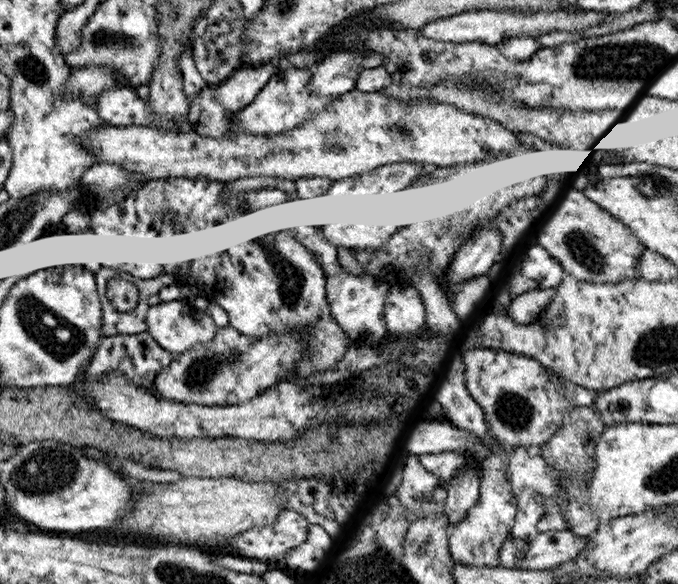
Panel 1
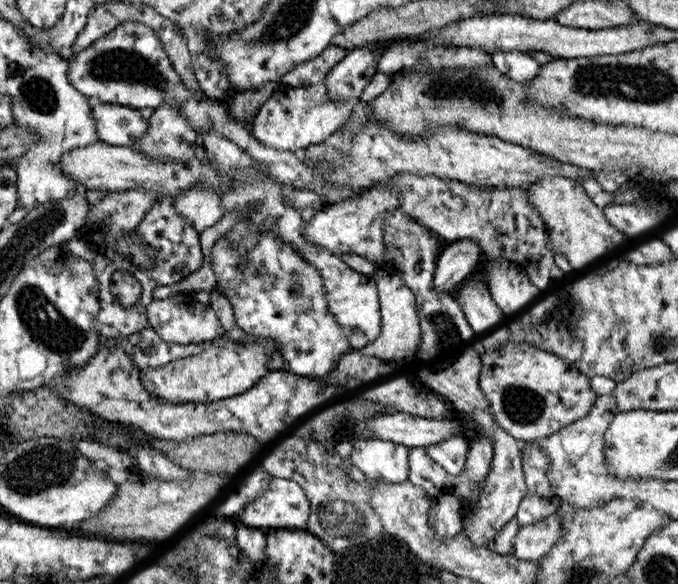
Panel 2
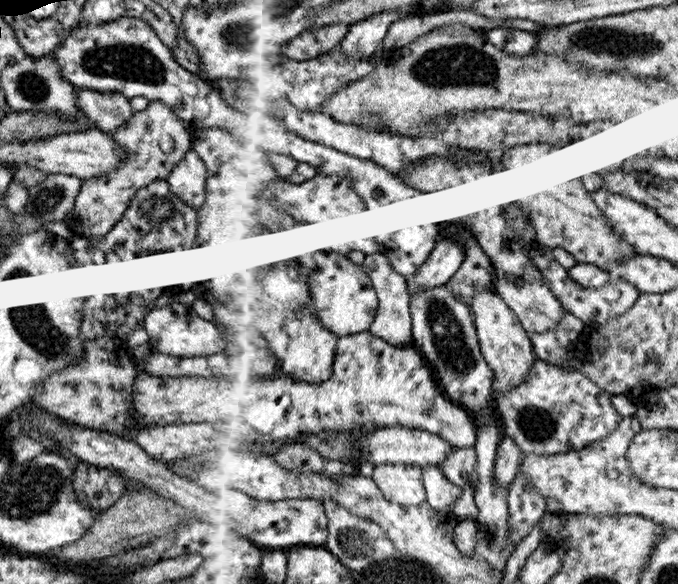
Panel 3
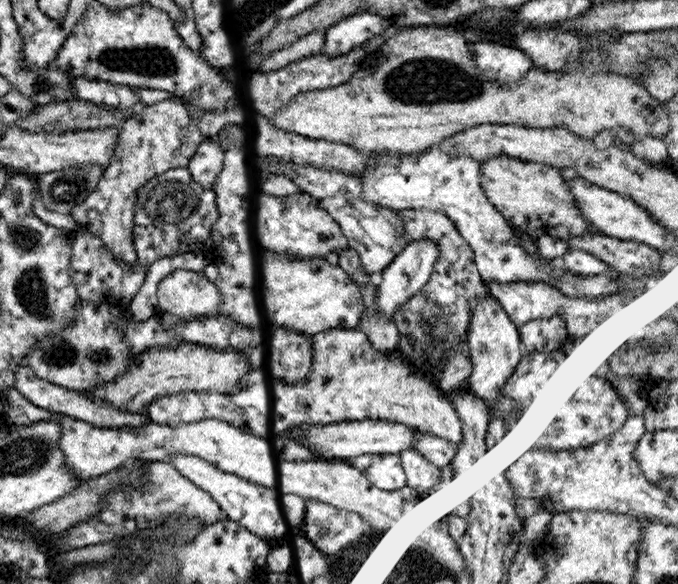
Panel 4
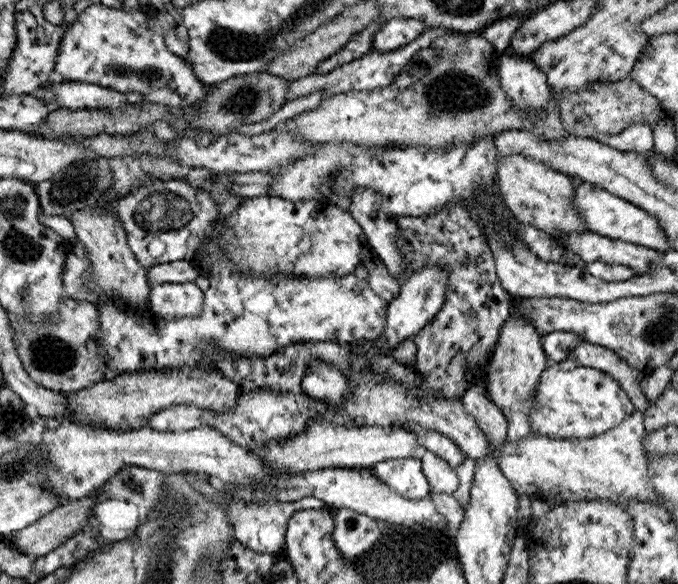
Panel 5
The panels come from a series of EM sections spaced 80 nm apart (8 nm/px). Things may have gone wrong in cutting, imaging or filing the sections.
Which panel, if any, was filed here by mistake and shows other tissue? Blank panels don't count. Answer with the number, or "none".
none

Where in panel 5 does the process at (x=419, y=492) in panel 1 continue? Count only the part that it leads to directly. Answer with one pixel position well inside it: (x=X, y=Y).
(x=442, y=480)

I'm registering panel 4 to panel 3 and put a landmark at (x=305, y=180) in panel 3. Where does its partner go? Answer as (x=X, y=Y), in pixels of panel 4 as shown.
(x=273, y=195)

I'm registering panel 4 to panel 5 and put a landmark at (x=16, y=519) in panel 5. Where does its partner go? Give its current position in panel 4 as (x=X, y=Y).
(x=15, y=508)

